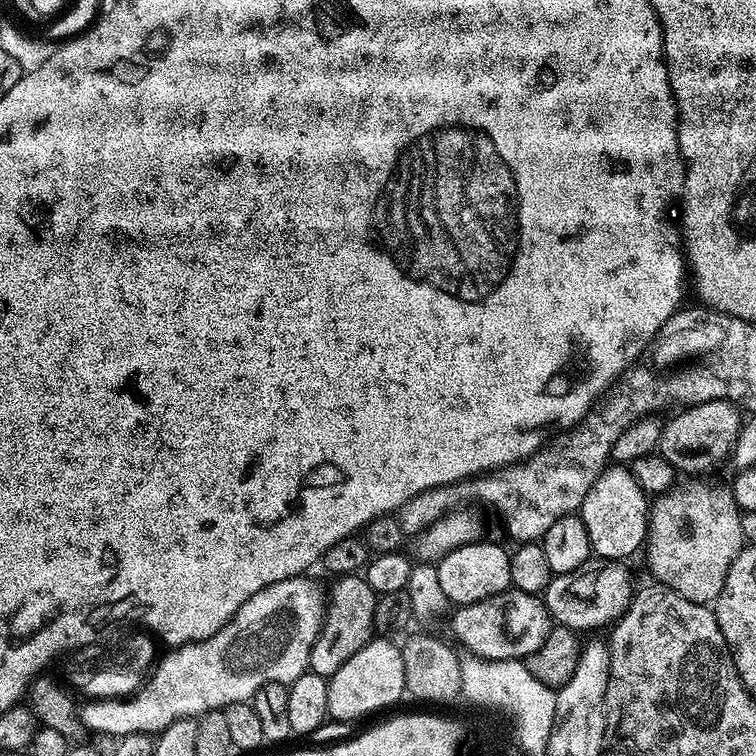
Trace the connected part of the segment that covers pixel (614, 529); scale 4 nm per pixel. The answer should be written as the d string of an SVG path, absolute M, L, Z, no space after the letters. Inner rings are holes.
M608 466L605 467L604 471L601 472L600 477L594 482L594 486L590 486L590 494L586 494L586 498L582 502L582 506L580 507L579 513L580 521L584 523L586 528L586 534L588 535L590 546L592 547L593 553L599 559L602 560L618 560L621 562L627 561L627 556L632 556L636 551L643 549L645 547L647 538L648 538L648 530L650 527L650 500L649 497L641 491L638 486L635 478L633 478L631 471L627 467L624 466Z

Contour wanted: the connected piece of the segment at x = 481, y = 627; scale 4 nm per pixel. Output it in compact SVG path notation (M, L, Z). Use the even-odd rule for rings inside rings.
M515 590L494 594L482 602L459 605L455 611L452 616L452 632L457 640L455 643L461 649L469 648L467 651L471 655L479 656L482 660L523 661L534 654L542 642L546 642L554 627L554 621L540 596Z

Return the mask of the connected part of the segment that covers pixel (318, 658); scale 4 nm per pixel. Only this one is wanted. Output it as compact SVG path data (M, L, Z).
M360 574L336 576L333 581L332 589L327 589L326 592L324 624L320 627L308 659L310 671L325 678L333 676L342 662L354 658L354 654L358 654L358 650L362 650L362 646L373 639L372 622L378 595Z

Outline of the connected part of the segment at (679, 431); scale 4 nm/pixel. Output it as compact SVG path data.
M711 400L695 404L695 406L677 411L674 418L661 427L658 452L664 460L670 462L673 469L684 474L700 474L712 469L723 459L726 460L732 453L733 446L740 436L740 429L743 428L743 417L741 409L728 400Z

